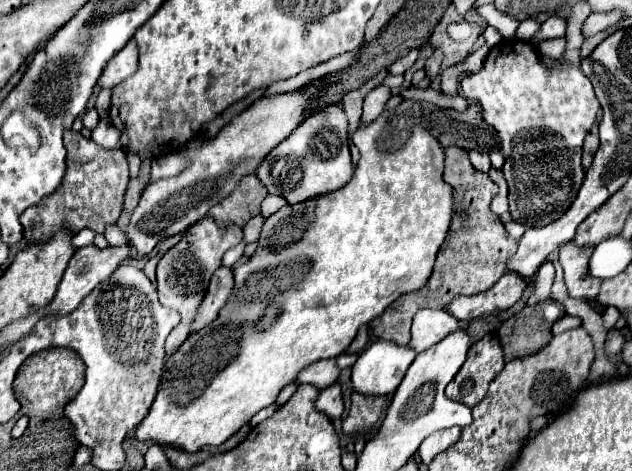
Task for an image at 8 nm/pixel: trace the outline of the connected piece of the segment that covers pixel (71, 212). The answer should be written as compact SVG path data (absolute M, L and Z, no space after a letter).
M72 129L64 133L64 147L68 155L62 185L22 215L24 237L28 239L28 243L48 239L60 227L66 227L72 233L86 227L96 233L104 233L104 225L116 223L120 215L124 191L130 179L124 151L104 151Z

